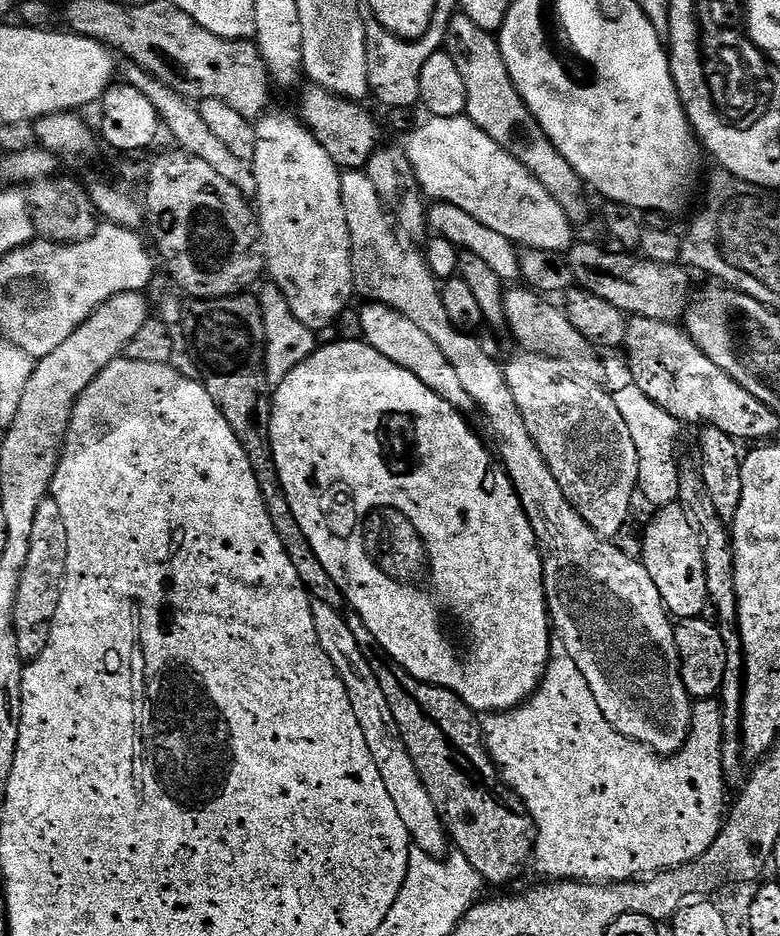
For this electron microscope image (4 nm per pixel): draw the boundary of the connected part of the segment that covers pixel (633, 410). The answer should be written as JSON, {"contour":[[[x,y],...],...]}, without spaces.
{"contour":[[[631,382],[625,384],[625,388],[615,389],[612,392],[614,406],[618,406],[618,414],[622,414],[622,419],[630,430],[630,438],[634,438],[634,450],[638,450],[638,478],[636,482],[639,495],[641,497],[644,495],[653,504],[653,509],[659,510],[665,508],[667,504],[673,503],[680,495],[682,468],[681,465],[676,465],[676,443],[680,440],[682,424],[670,414],[666,414],[666,410],[662,410],[662,406],[650,402],[650,398],[646,398],[646,394],[642,394],[642,390],[638,390],[635,384]]]}

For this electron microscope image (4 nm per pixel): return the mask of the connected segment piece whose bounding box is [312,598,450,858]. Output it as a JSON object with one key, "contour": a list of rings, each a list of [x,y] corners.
{"contour":[[[319,598],[313,599],[312,613],[322,650],[326,650],[330,662],[334,662],[334,670],[346,686],[346,694],[350,694],[350,706],[354,706],[358,726],[362,726],[362,734],[366,737],[366,746],[370,746],[370,754],[378,766],[378,774],[382,774],[386,794],[390,794],[402,822],[406,822],[406,830],[412,837],[413,845],[421,848],[428,856],[443,857],[449,851],[447,848],[450,848],[450,837],[418,774],[418,766],[414,766],[414,758],[410,758],[398,722],[390,710],[390,702],[386,702],[386,694],[382,694],[382,685],[378,683],[374,670],[370,670],[370,662],[366,654],[362,654],[362,646],[358,646],[354,639],[347,615]]]}

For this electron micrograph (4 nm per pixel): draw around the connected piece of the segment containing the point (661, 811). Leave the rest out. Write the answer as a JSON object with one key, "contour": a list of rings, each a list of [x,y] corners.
{"contour":[[[556,638],[553,639],[552,649],[548,655],[548,669],[544,672],[542,682],[536,688],[529,700],[525,700],[519,708],[510,708],[506,712],[497,712],[489,715],[483,721],[484,742],[488,745],[488,753],[496,761],[496,766],[500,770],[500,779],[516,793],[524,802],[525,809],[532,817],[534,825],[534,868],[540,878],[551,878],[558,880],[579,880],[581,882],[591,882],[593,884],[603,884],[605,882],[623,882],[647,877],[649,874],[659,874],[667,872],[670,868],[677,868],[690,860],[696,860],[718,838],[722,827],[721,821],[716,821],[716,815],[720,812],[720,791],[726,788],[725,781],[720,780],[695,780],[695,776],[700,772],[700,764],[696,759],[700,752],[693,746],[683,749],[682,754],[677,754],[671,758],[662,756],[655,752],[653,748],[647,748],[642,742],[626,738],[606,722],[602,710],[598,710],[598,702],[594,702],[594,694],[590,694],[590,686],[586,678],[582,678],[582,670],[578,670],[574,658],[566,651],[566,646]]]}

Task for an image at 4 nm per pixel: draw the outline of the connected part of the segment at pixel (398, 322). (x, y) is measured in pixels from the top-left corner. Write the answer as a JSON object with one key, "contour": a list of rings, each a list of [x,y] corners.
{"contour":[[[368,302],[363,306],[365,308],[360,312],[360,328],[364,331],[363,339],[370,347],[378,350],[378,354],[390,358],[390,362],[410,370],[410,374],[414,374],[414,378],[418,378],[418,382],[426,382],[426,386],[430,386],[430,390],[434,390],[434,394],[438,394],[443,400],[450,402],[450,406],[461,410],[473,407],[470,394],[466,394],[466,390],[462,390],[462,382],[459,381],[454,366],[450,366],[450,362],[446,362],[446,354],[442,354],[442,350],[438,350],[438,346],[434,346],[433,340],[423,330],[418,330],[418,326],[414,326],[414,322],[410,322],[410,318],[398,314],[398,310],[385,304]]]}

